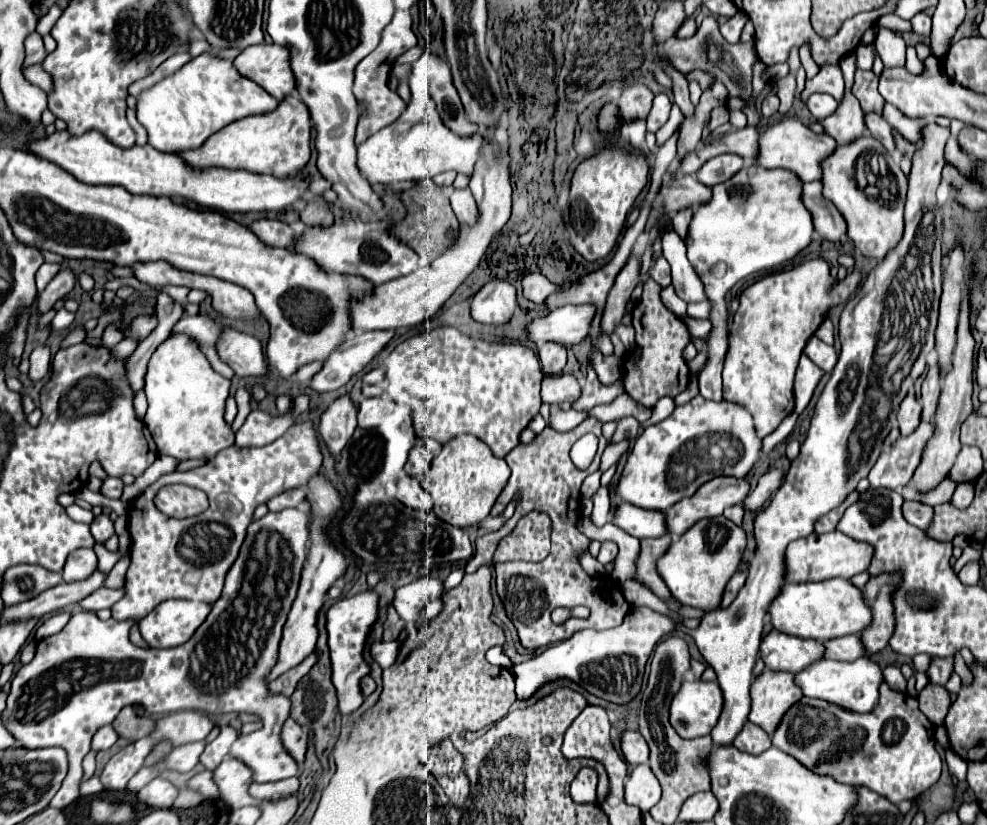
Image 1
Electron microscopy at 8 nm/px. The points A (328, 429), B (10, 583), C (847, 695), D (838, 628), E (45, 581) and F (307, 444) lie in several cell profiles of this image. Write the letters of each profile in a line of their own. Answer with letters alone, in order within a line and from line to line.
A
B E
C
D
F

